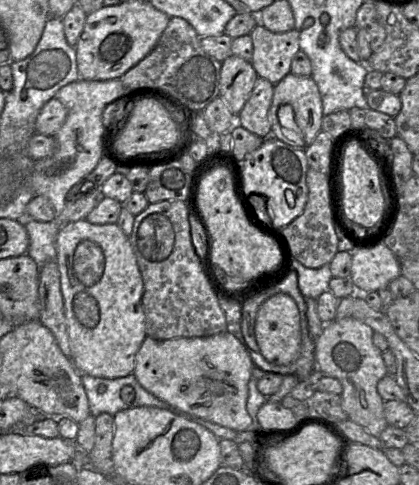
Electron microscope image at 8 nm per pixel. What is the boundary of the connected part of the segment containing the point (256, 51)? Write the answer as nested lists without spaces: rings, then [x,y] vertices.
[[[259,23],[250,35],[253,41],[251,63],[258,77],[277,84],[291,73],[293,57],[300,50],[299,31],[274,33]]]

